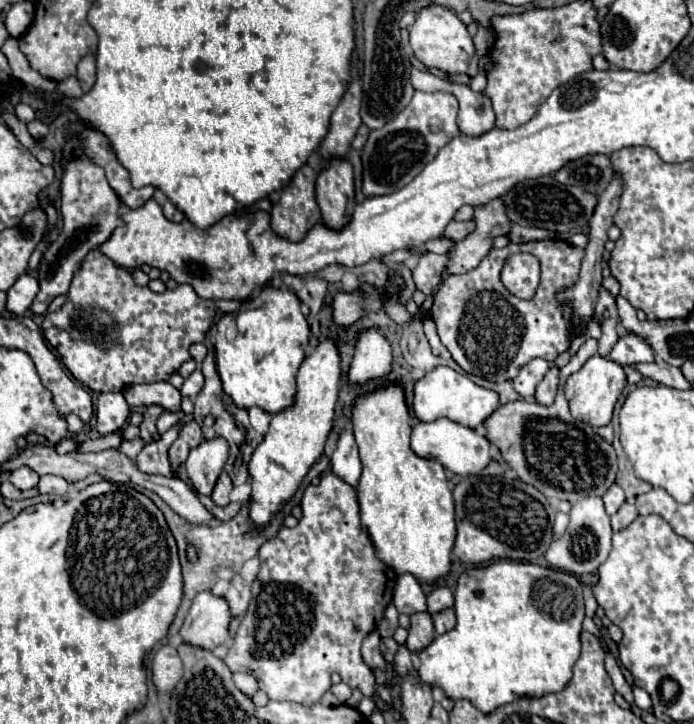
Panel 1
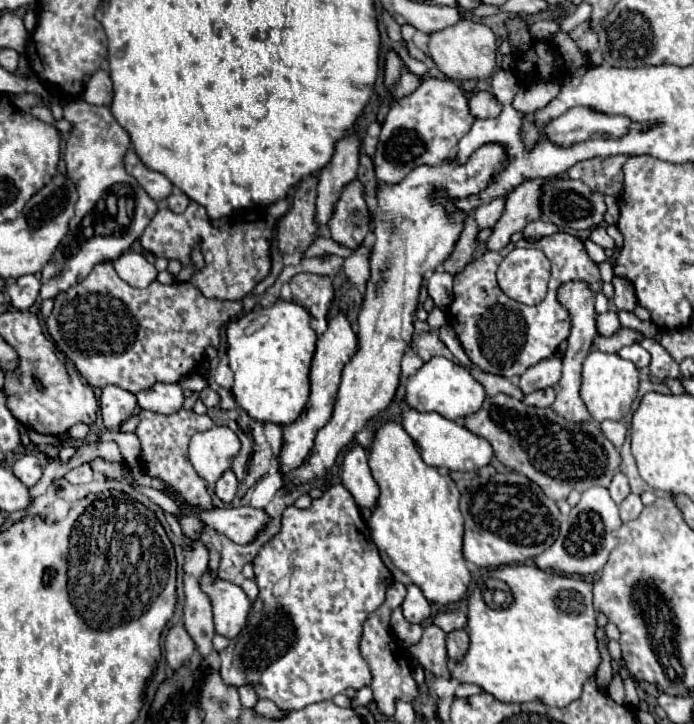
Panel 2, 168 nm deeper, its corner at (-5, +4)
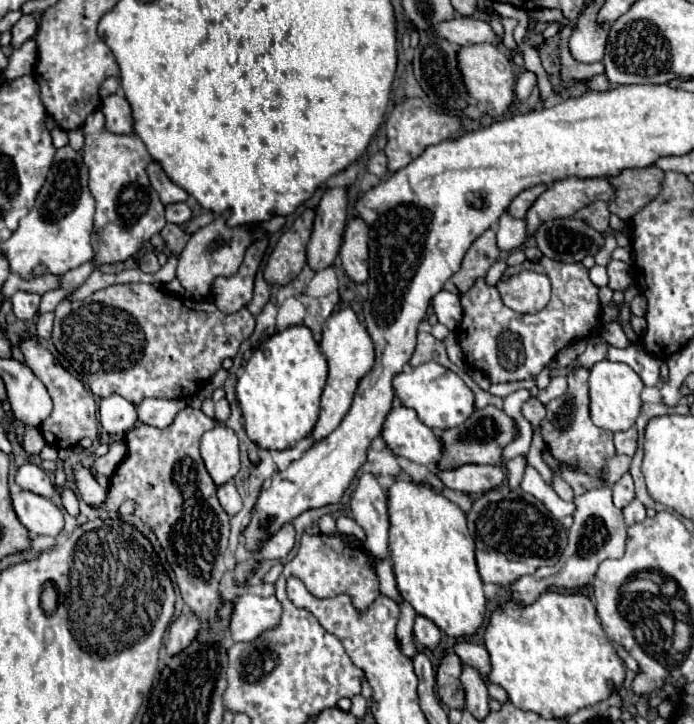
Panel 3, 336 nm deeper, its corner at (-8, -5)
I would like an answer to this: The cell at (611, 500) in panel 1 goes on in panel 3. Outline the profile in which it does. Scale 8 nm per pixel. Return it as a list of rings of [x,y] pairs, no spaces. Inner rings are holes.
[[[626,473],[614,487],[612,487],[612,493],[614,493],[614,505],[616,507],[626,507],[632,499],[634,499],[634,483],[632,483],[632,475]]]

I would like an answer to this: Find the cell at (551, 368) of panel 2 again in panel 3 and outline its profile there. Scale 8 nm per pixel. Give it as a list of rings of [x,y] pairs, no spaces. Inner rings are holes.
[[[554,377],[554,379],[550,381],[550,385],[540,391],[540,395],[538,395],[540,403],[546,405],[548,401],[552,401],[552,399],[556,399],[556,397],[562,397],[562,395],[566,393],[566,387],[568,387],[566,377]]]

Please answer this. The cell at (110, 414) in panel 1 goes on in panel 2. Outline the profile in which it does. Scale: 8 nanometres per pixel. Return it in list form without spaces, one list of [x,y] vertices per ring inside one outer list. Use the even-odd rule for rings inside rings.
[[[105,386],[101,394],[101,416],[103,424],[109,430],[119,430],[121,424],[135,412],[137,398],[135,394],[119,388],[119,386]]]

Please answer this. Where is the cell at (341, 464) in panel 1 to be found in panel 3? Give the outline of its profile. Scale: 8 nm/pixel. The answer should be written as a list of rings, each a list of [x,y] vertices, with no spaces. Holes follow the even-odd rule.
[[[374,475],[360,477],[352,495],[352,515],[366,533],[366,553],[374,559],[388,557],[388,499]]]

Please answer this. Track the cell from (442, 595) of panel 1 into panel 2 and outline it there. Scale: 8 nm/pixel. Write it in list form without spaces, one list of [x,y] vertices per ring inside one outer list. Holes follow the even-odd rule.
[[[455,608],[455,610],[447,610],[447,612],[437,612],[428,621],[435,624],[435,626],[439,626],[445,632],[451,632],[451,630],[455,630],[455,626],[463,626],[465,628],[467,616],[465,616],[465,612]]]

